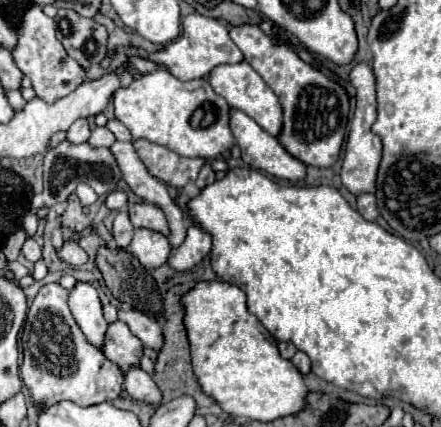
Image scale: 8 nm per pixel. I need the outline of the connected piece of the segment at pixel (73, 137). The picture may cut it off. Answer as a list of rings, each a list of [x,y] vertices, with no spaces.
[[[78,118],[70,130],[66,132],[66,140],[70,144],[82,144],[82,142],[88,142],[88,136],[90,136],[90,128],[88,128],[88,122],[86,118]]]

